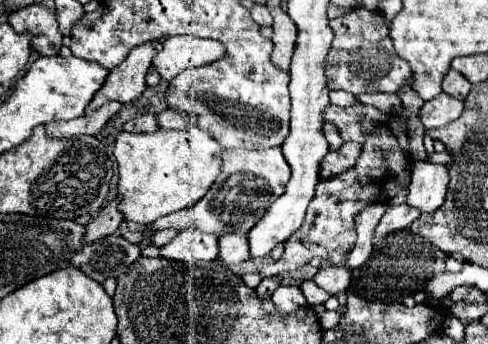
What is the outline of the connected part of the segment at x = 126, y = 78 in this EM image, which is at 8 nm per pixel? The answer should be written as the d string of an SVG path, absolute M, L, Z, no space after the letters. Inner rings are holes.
M148 42L136 46L126 60L122 60L116 68L112 68L106 76L104 86L100 92L92 98L92 104L88 104L86 114L100 108L104 102L116 100L116 102L132 102L136 100L144 90L146 82L144 76L152 64L152 56L160 50L160 42Z

